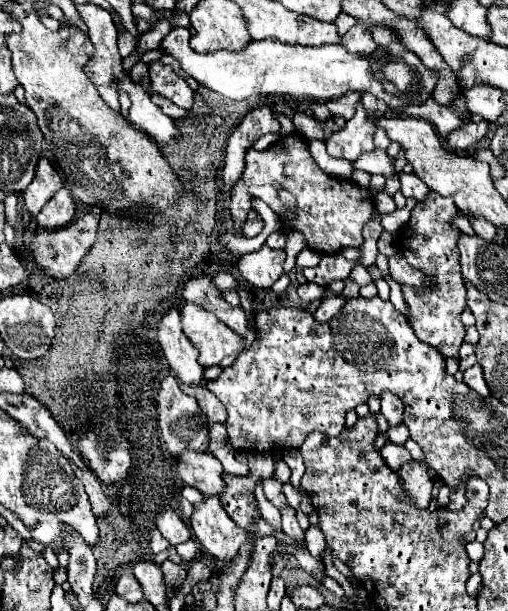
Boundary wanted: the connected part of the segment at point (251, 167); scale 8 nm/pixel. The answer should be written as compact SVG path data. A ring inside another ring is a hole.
M291 133L287 137L281 137L277 143L273 143L265 151L249 149L247 153L247 167L241 177L241 181L235 185L233 197L231 197L231 217L235 223L235 231L241 231L241 225L245 223L247 215L233 215L239 213L239 209L249 211L253 199L265 201L275 213L281 211L283 203L279 203L279 191L291 191L295 197L295 217L291 227L285 227L285 233L297 231L305 237L305 245L311 251L323 253L323 255L335 255L345 247L361 247L363 245L363 227L371 221L371 215L375 211L373 195L359 187L353 179L337 179L333 175L327 175L315 159L311 159L311 153L307 151L307 139L299 133Z

